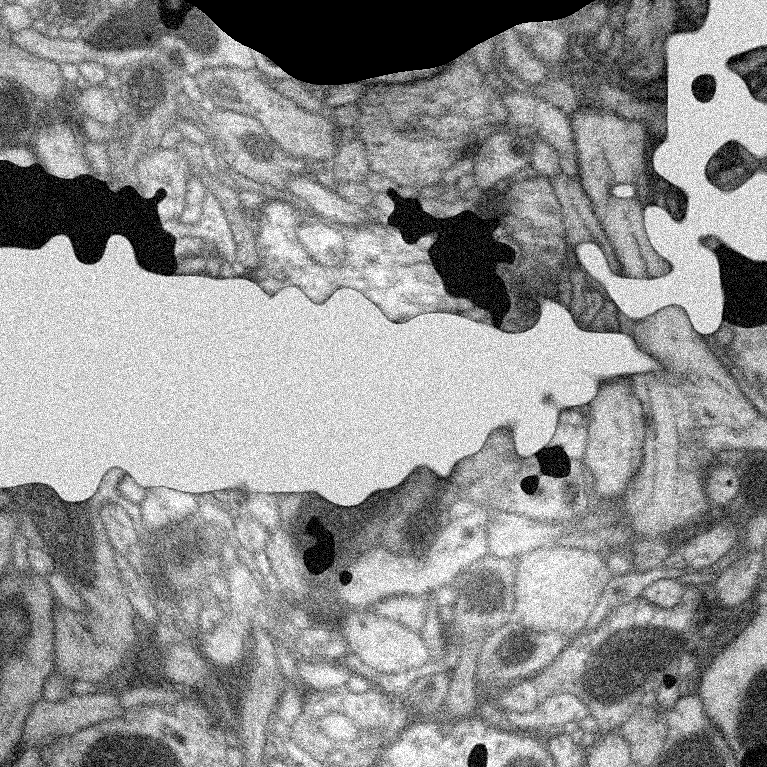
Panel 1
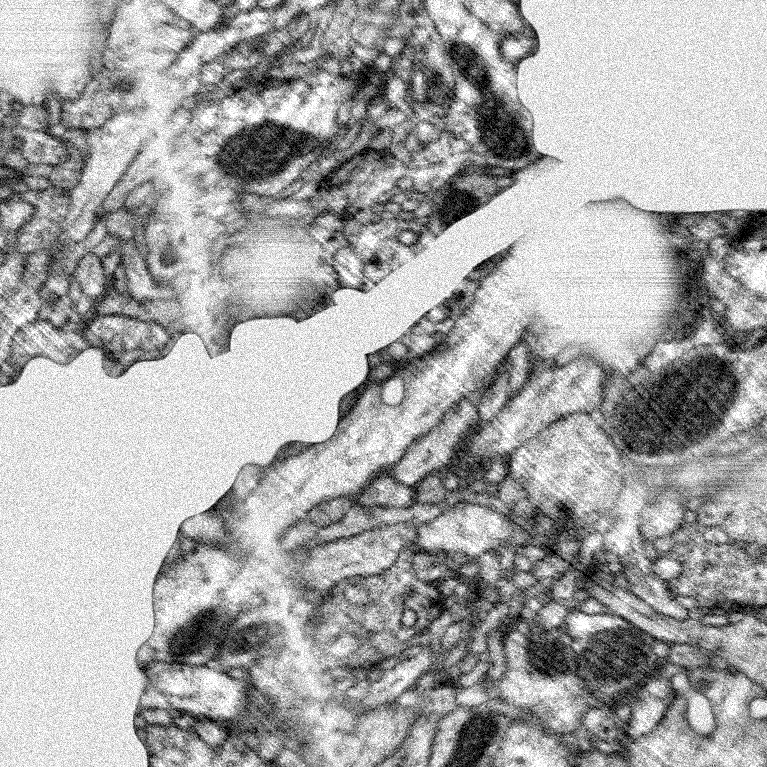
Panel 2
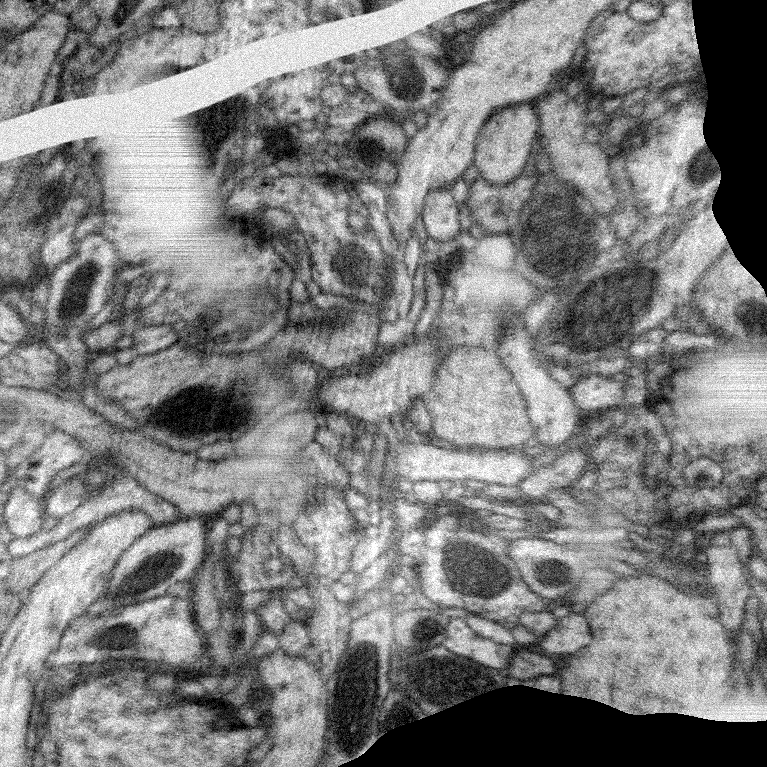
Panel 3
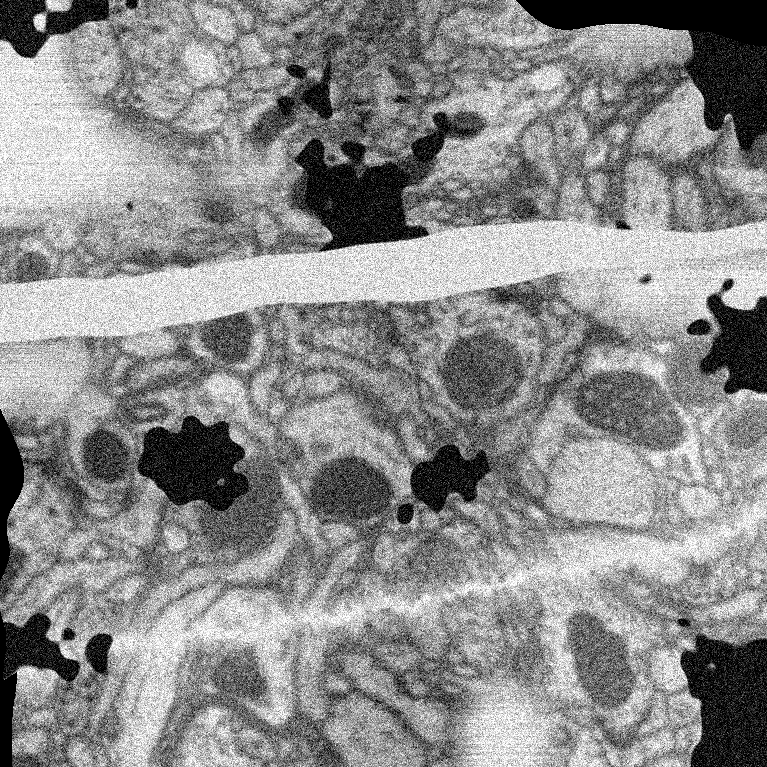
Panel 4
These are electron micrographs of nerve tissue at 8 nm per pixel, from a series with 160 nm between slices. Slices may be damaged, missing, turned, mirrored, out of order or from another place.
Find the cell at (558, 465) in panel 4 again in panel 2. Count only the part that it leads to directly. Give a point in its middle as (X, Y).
(574, 469)

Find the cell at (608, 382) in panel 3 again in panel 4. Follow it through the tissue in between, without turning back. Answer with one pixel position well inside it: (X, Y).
(699, 502)

